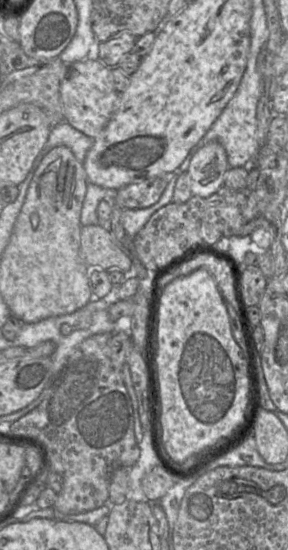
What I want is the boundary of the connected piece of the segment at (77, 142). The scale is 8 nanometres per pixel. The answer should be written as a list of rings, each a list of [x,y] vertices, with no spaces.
[[[63,121],[51,128],[49,138],[41,152],[36,157],[30,171],[36,171],[44,156],[53,148],[59,146],[68,147],[80,162],[83,162],[94,139]]]

